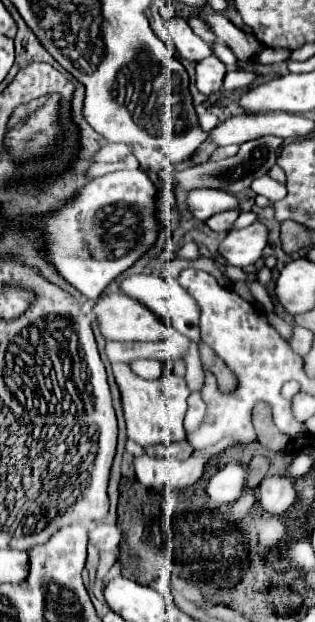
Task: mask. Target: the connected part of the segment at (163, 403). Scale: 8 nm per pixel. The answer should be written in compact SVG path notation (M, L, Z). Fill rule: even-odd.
M113 363L113 373L115 381L121 389L123 397L123 411L125 411L125 421L127 421L127 437L139 443L141 447L149 445L167 445L171 441L183 441L185 439L185 429L183 425L185 413L187 413L187 398L190 390L183 377L178 377L174 373L161 375L159 381L147 381L135 375L129 363Z

